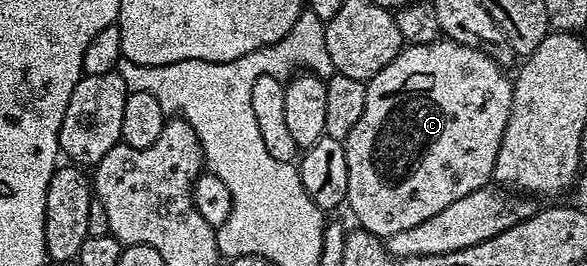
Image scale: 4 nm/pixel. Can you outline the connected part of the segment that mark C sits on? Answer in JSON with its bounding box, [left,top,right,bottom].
[344,38,514,238]

